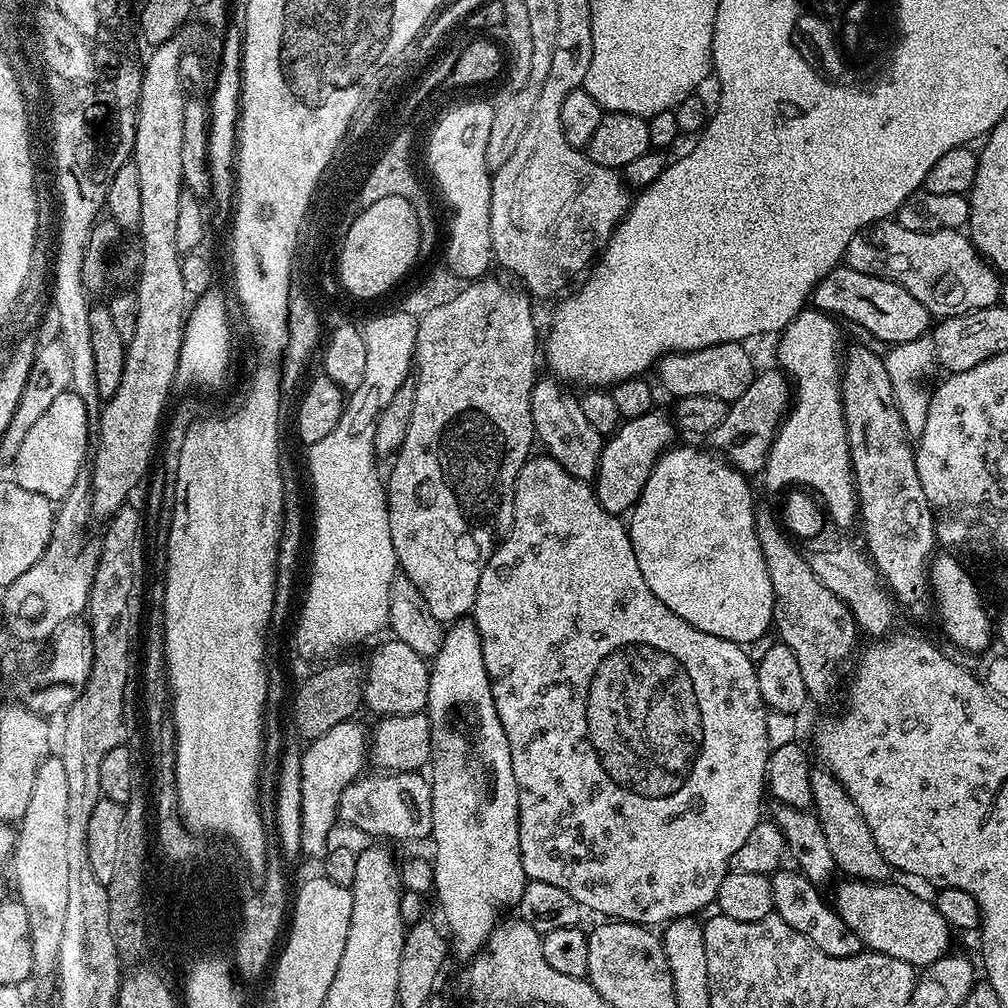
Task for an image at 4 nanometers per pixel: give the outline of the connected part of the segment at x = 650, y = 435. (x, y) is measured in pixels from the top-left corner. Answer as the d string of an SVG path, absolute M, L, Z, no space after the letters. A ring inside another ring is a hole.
M653 410L633 420L624 420L620 427L605 439L594 487L598 502L607 512L631 513L640 501L640 495L654 466L661 456L673 447L675 440L672 439L675 436L678 436L678 429L673 417L663 416L659 410Z

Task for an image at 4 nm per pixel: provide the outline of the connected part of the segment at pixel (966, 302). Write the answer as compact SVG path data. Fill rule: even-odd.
M893 219L868 224L850 240L844 251L845 267L874 277L888 277L901 285L908 293L926 306L928 312L938 318L957 316L973 312L979 308L994 306L1001 299L1000 280L995 268L976 251L971 239L957 229L940 229L934 232L916 232L906 230Z

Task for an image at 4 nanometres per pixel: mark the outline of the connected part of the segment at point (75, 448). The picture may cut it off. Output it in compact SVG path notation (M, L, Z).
M69 390L58 394L53 404L43 412L42 418L30 426L26 438L22 438L22 446L18 446L16 459L11 461L11 475L16 484L22 486L22 490L31 490L34 494L42 494L42 498L59 502L66 498L66 494L70 494L89 456L90 427L86 406L78 394Z

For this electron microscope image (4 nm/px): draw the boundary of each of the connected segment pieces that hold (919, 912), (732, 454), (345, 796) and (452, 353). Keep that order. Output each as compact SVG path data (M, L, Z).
M851 878L841 881L836 888L835 910L842 922L846 922L846 926L858 934L865 949L898 958L917 970L923 970L927 964L938 962L938 958L949 955L951 948L948 947L952 944L954 932L931 899L923 900L918 893L893 882Z
M757 371L754 382L750 382L746 389L746 394L729 403L726 422L722 422L722 426L718 426L710 434L713 444L711 447L733 468L745 474L763 473L776 431L779 430L780 422L790 407L790 381L783 371L775 371Z
M373 772L356 777L339 798L337 815L345 823L364 830L373 838L386 836L402 842L428 837L433 830L433 790L431 781L421 772Z
M481 278L465 283L456 298L434 306L424 316L419 317L416 326L416 354L414 357L414 414L406 430L406 442L402 442L399 452L395 453L396 465L392 473L386 476L388 493L388 517L390 518L390 538L394 542L394 554L399 571L418 586L418 594L426 598L430 614L439 620L441 625L448 626L467 617L472 611L478 594L478 578L492 557L498 541L507 536L514 522L514 502L516 501L516 479L520 467L525 464L533 451L536 440L534 418L530 410L530 394L537 382L536 373L536 320L532 317L533 297L519 287L507 288L500 280Z

